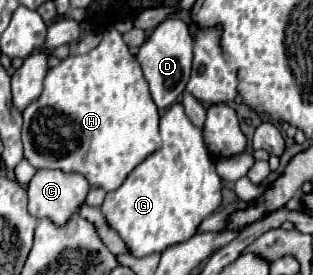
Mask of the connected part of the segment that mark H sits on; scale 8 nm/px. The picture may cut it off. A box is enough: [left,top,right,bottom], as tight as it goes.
[23,27,161,191]

